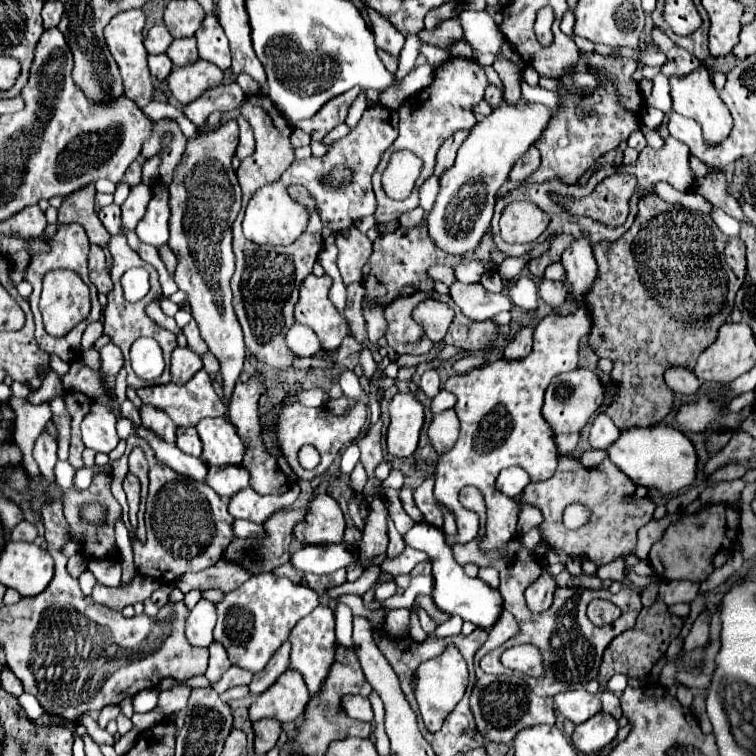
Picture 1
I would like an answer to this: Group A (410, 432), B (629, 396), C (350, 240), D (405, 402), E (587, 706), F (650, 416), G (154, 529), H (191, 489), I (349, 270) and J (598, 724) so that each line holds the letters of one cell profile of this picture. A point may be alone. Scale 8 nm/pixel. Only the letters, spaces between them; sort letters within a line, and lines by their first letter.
A D
B F
C I
E
G H
J

